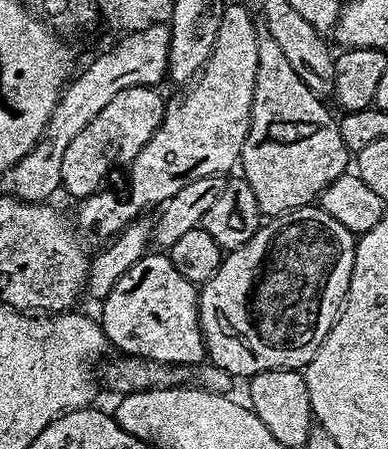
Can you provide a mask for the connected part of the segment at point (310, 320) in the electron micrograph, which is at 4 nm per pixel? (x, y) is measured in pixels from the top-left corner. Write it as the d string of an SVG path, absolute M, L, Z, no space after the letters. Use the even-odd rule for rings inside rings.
M312 203L270 218L260 224L259 230L240 249L230 250L198 290L199 329L203 333L204 346L211 347L214 343L216 329L221 336L244 345L251 357L214 358L215 368L224 369L232 378L249 379L266 369L302 370L310 363L335 326L347 300L356 240L356 234L341 227L333 215Z

